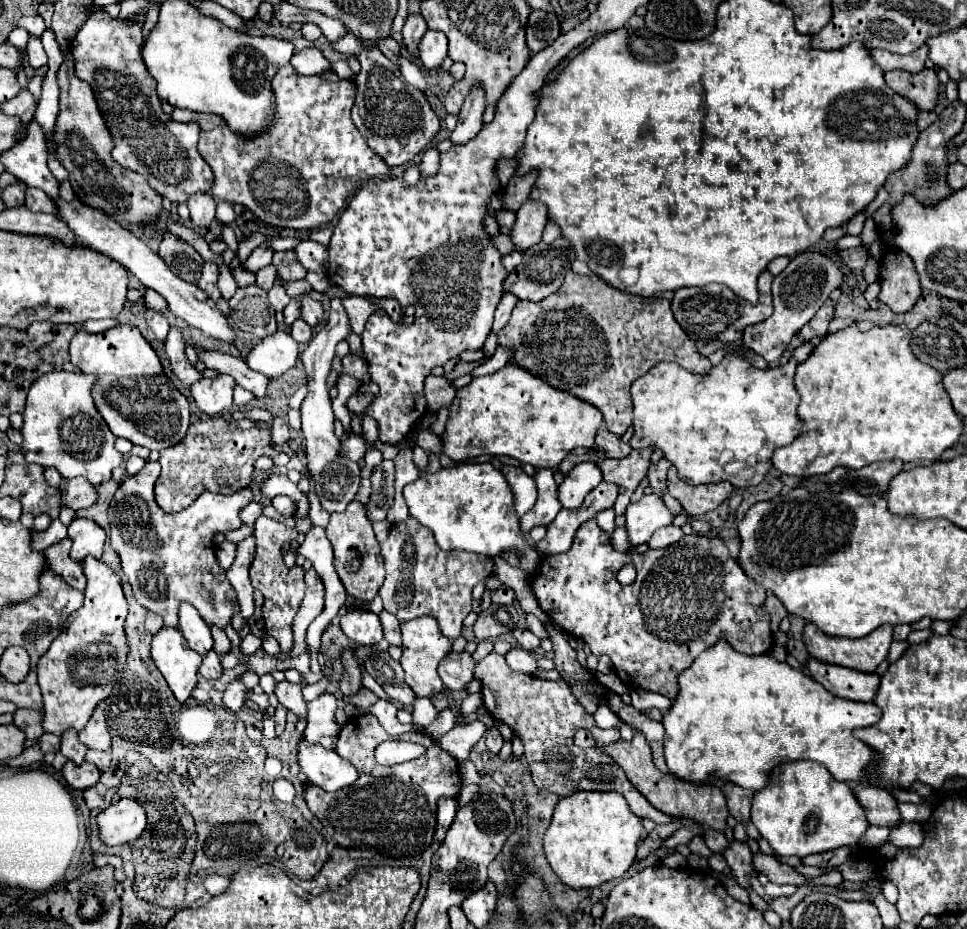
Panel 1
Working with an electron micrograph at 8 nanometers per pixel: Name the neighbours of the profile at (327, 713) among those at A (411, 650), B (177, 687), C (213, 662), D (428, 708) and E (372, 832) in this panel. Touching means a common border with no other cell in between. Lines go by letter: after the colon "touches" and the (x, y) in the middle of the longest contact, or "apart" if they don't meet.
A: apart
B: apart
C: apart
D: apart
E: touches (337, 739)

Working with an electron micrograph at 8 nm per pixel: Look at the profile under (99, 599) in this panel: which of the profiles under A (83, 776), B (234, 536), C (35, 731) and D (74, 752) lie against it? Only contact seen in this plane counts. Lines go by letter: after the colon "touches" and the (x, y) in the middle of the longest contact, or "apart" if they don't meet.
A: apart
B: apart
C: touches (41, 722)
D: touches (68, 729)

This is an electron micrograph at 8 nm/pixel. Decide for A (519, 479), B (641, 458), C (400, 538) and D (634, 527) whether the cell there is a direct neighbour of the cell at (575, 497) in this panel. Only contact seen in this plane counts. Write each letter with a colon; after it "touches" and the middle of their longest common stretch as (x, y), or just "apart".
A: apart
B: touches (601, 471)
C: apart
D: apart

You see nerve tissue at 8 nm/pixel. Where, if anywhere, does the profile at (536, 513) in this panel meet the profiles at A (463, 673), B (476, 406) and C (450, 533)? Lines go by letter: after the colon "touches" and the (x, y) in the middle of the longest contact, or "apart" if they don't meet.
A: apart
B: touches (546, 468)
C: touches (519, 526)

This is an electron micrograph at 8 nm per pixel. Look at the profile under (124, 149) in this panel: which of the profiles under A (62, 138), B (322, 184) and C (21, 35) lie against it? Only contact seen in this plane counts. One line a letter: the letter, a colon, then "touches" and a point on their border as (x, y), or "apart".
A: touches (109, 131)
B: touches (205, 161)
C: apart

